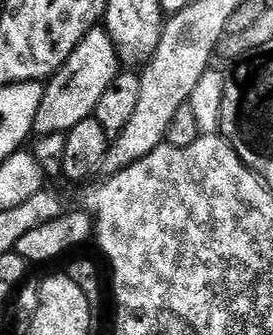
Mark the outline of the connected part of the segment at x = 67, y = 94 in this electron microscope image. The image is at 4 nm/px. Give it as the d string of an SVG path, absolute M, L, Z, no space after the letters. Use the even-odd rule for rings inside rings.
M102 27L91 29L72 51L65 65L58 70L57 80L53 82L55 85L46 89L46 97L34 120L33 132L39 138L51 133L65 134L72 127L76 127L76 123L95 116L100 99L120 76L118 65L120 66L118 48L109 32ZM59 79L62 81L58 81Z

